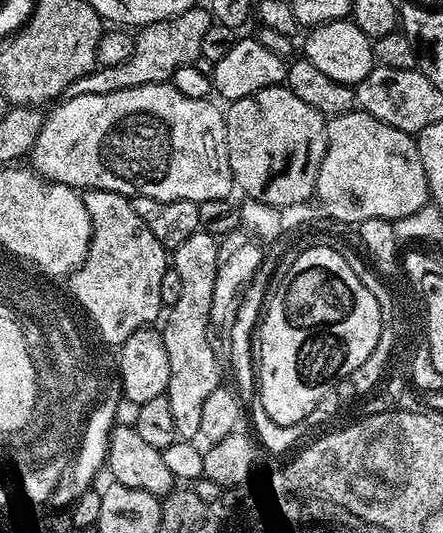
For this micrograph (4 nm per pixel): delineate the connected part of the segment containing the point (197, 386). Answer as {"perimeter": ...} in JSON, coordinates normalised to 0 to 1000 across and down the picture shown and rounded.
{"perimeter":[[[476,439],[427,443],[391,473],[391,503],[409,518],[409,563],[375,583],[377,606],[363,612],[372,660],[381,660],[381,720],[375,743],[391,765],[395,812],[406,824],[433,826],[451,801],[463,750],[499,720],[494,679],[472,632],[472,570],[481,570],[481,525],[490,518],[494,456]]]}

